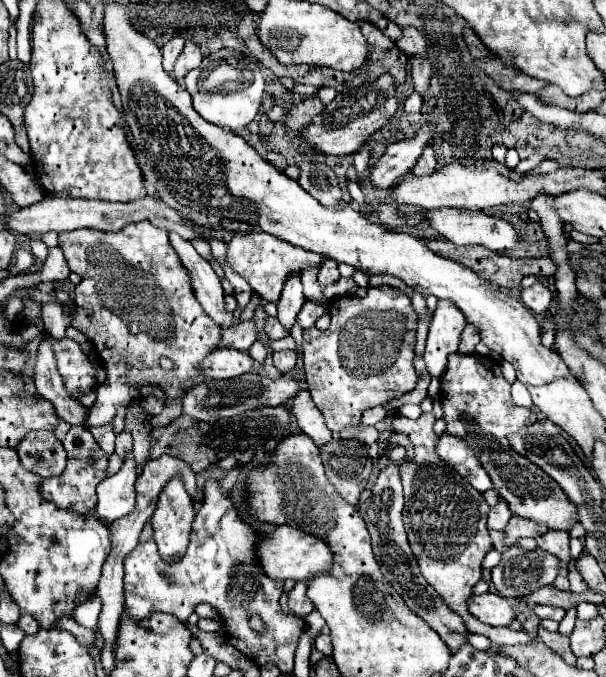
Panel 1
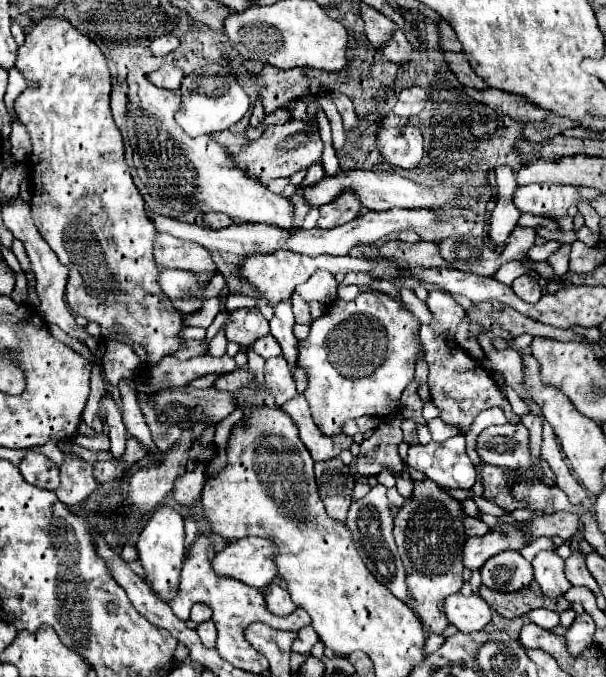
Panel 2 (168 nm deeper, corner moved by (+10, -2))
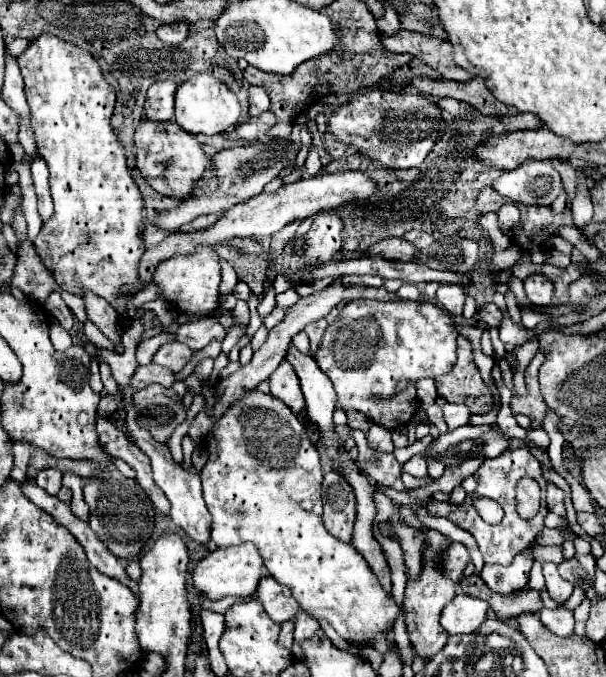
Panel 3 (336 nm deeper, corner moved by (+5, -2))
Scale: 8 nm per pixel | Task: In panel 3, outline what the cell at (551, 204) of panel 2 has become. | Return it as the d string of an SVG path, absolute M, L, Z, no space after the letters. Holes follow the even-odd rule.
M529 161L503 173L491 187L517 203L551 205L559 197L563 183L559 171L549 161Z

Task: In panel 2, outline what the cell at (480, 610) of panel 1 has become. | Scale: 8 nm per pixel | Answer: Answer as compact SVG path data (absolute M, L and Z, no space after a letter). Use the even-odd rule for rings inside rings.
M450 595L444 601L444 613L450 625L462 633L482 631L490 623L492 609L478 595Z

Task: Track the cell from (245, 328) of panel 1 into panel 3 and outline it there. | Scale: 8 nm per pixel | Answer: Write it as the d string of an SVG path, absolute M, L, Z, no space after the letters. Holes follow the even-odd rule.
M173 341L173 343L165 343L163 347L159 347L153 361L163 365L163 367L169 367L175 373L179 373L191 361L193 355L195 355L193 349L189 349L187 345L179 343L179 341Z

